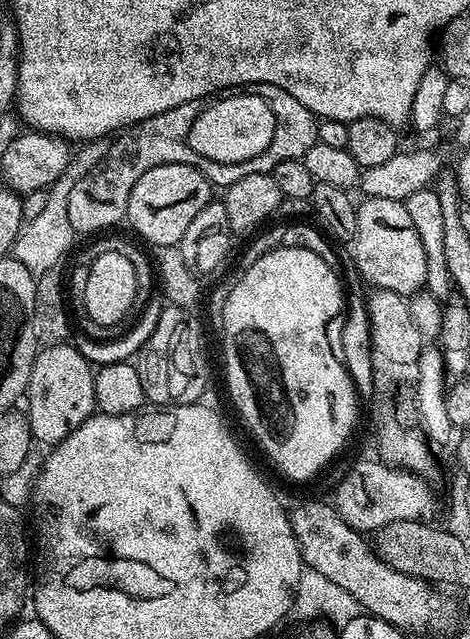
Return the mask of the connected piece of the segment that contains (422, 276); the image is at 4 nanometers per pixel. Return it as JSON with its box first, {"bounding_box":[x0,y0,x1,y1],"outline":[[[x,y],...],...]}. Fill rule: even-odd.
{"bounding_box":[353,197,427,295],"outline":[[[369,197],[360,200],[357,205],[357,235],[353,242],[355,265],[359,273],[368,281],[368,286],[376,289],[388,289],[404,295],[412,295],[422,290],[427,283],[427,246],[422,232],[415,230],[415,221],[411,218],[408,206],[393,199]]]}

